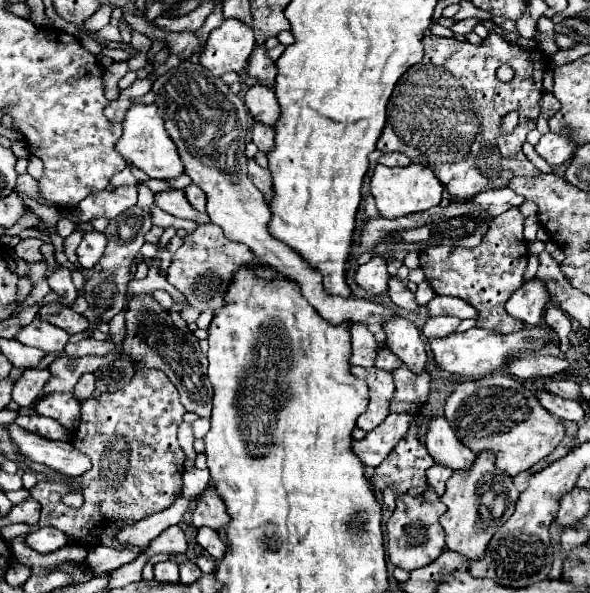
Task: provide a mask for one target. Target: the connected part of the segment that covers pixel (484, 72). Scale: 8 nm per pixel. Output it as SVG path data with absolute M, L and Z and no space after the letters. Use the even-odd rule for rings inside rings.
M490 33L482 45L472 45L468 41L458 39L442 39L436 35L426 35L422 39L426 67L442 67L450 79L458 79L458 87L466 91L466 103L470 103L470 111L474 111L474 119L478 119L478 135L474 135L474 143L470 143L470 151L462 155L462 159L454 159L454 163L442 163L438 155L422 155L418 151L418 143L410 143L410 119L402 119L398 115L398 103L388 103L388 121L376 143L376 149L382 153L398 151L410 155L412 163L420 163L434 171L434 175L448 189L452 199L468 201L482 191L506 187L508 181L516 175L536 177L540 171L526 159L522 153L522 145L526 135L536 129L536 119L540 115L540 97L542 97L542 75L548 69L548 57L540 49L522 51L516 45L504 41L502 37ZM500 65L510 65L514 69L514 79L510 83L502 83L496 79L496 69ZM510 111L520 113L520 123L514 131L502 133L502 117Z

